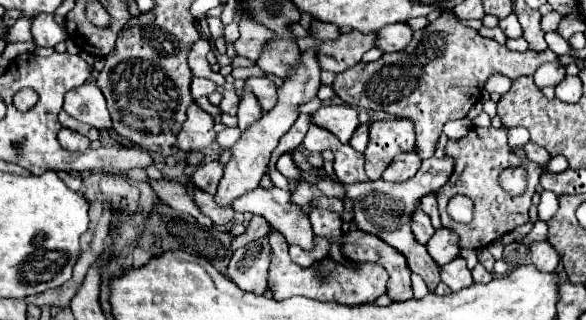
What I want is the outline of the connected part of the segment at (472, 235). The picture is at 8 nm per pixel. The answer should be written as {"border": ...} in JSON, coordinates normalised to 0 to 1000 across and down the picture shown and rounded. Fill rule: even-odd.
{"border":[[[805,397],[799,409],[795,428],[788,428],[782,447],[778,441],[765,441],[761,453],[761,484],[778,497],[778,522],[775,541],[768,553],[768,566],[747,591],[747,653],[751,653],[751,678],[754,678],[754,703],[778,722],[785,753],[785,778],[819,778],[836,766],[840,753],[853,747],[857,734],[870,728],[877,709],[894,703],[904,678],[901,678],[901,653],[908,641],[908,616],[915,603],[915,578],[918,559],[925,547],[922,522],[911,509],[894,509],[887,503],[867,453],[867,409],[863,397],[857,403],[843,403],[843,397]],[[887,516],[898,528],[898,597],[891,609],[870,609],[867,597],[860,597],[853,584],[853,541],[867,522]],[[775,609],[799,609],[809,628],[809,684],[799,703],[785,703],[778,691],[771,691],[761,666],[761,634],[768,616]]]}

